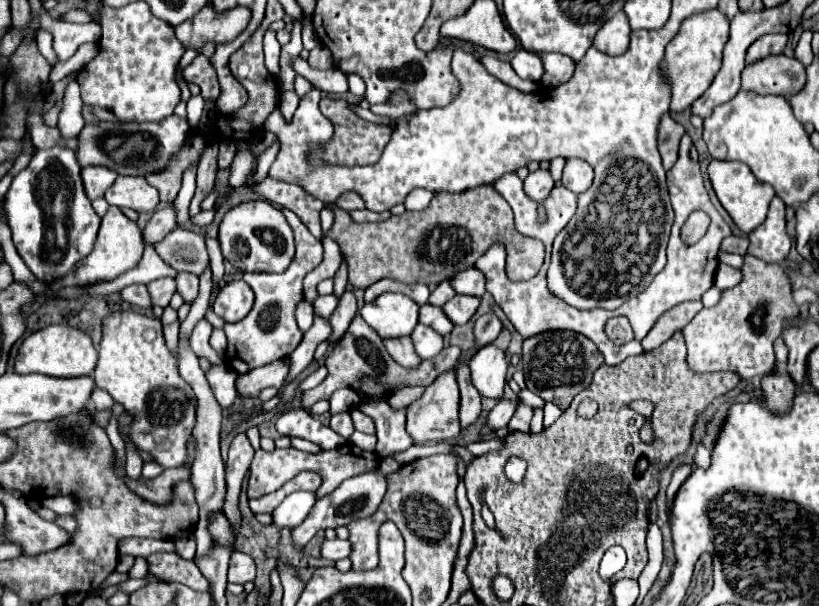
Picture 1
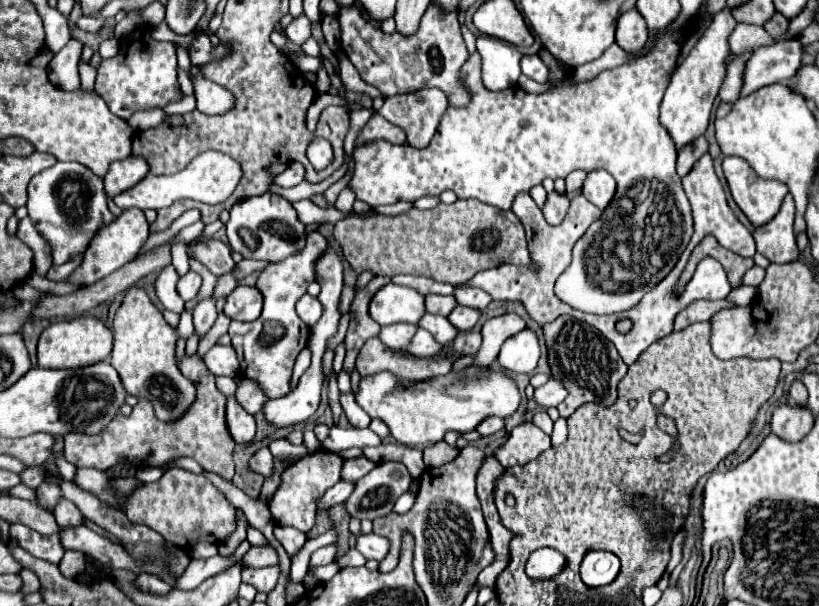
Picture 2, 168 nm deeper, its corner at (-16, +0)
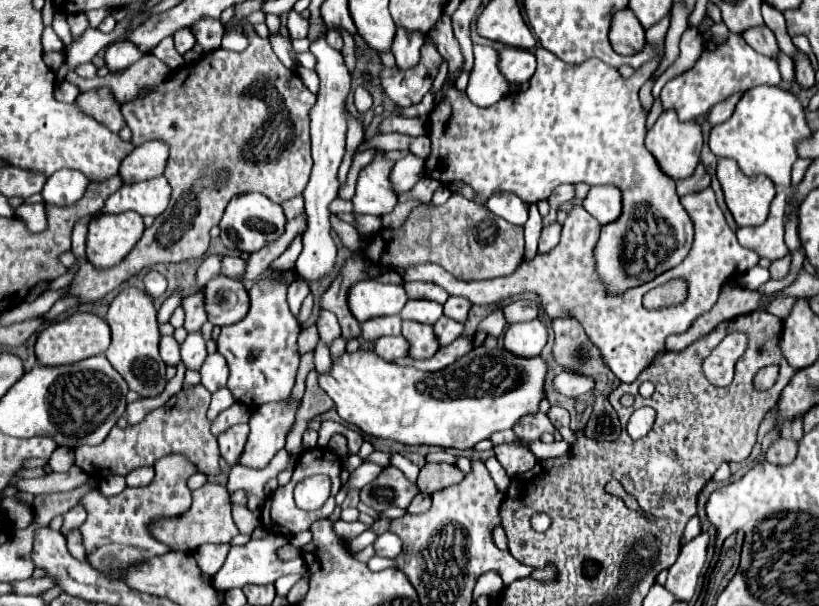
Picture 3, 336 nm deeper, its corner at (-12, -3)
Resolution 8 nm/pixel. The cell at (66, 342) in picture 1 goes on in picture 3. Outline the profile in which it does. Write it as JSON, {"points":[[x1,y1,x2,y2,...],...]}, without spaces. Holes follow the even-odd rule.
{"points":[[76,312,68,316,62,322,48,324,36,338,36,358,44,366,62,366,62,364,74,364,90,356,104,354,110,346,110,328,106,320,98,318,90,312]]}

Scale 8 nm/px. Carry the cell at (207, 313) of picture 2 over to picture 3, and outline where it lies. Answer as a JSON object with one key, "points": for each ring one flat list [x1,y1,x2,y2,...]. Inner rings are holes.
{"points":[[202,330,188,334,188,338,180,346,180,352,182,352,182,362,186,364,186,368,200,370,200,366,206,358,206,340,204,340]]}

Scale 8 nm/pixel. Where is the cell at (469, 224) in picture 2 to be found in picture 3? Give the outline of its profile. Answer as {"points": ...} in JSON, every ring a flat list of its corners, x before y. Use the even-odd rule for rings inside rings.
{"points":[[450,196,442,206,418,204,412,208,404,224,392,230,392,238,386,246,384,230,378,230,370,238,362,238,352,224,346,224,336,216,330,216,330,224,354,256,362,256,380,268,438,264,458,280,470,282,508,276,524,258,524,228,498,218,486,206,476,206,476,202,466,200,464,196]]}

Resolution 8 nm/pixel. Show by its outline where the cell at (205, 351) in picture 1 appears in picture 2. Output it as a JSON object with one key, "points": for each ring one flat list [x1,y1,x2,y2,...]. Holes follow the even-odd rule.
{"points":[[214,345,204,355,204,363,214,375,228,375,228,377,238,375,238,359,236,359,236,351,232,351,232,347]]}

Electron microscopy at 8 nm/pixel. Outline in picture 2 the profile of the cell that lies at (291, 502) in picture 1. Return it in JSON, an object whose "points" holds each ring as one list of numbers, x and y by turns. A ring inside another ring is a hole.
{"points":[[338,481,334,487,330,487,326,493,324,493,324,497,320,499,320,503,318,503,318,509,322,511,322,509,330,509,330,507,334,507,336,503,344,503,346,499,348,499,348,495,352,495,352,491,354,491,354,483,352,481]]}

